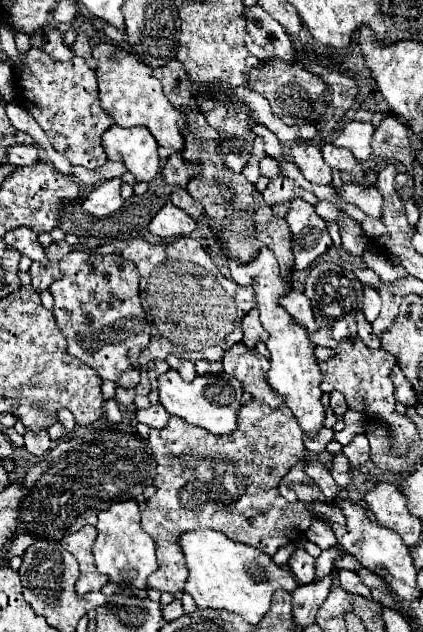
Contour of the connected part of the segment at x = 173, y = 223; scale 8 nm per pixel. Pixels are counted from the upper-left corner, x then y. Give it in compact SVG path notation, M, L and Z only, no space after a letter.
M166 202L164 208L152 218L148 232L160 238L166 238L166 236L176 238L176 236L188 236L194 228L196 228L196 222L188 214L184 214L172 202Z

